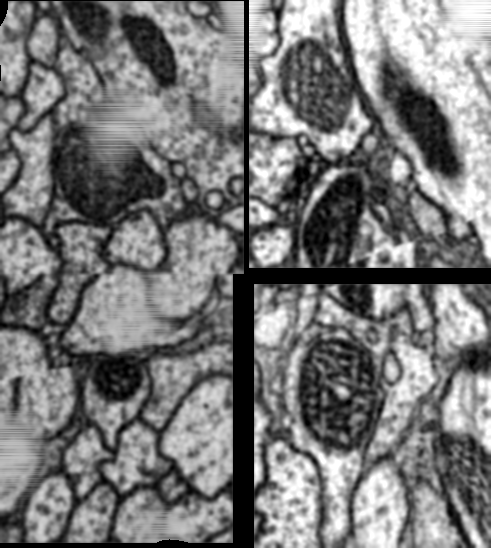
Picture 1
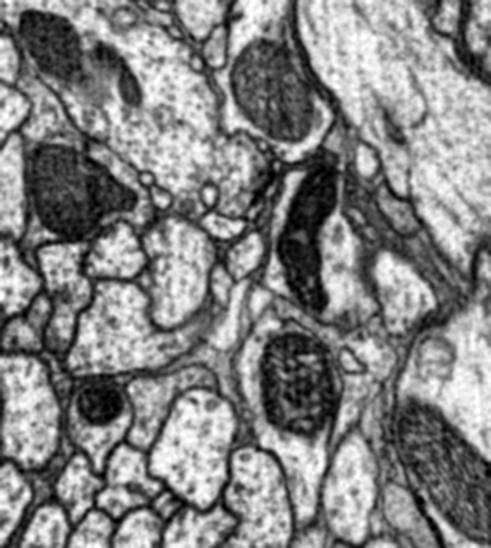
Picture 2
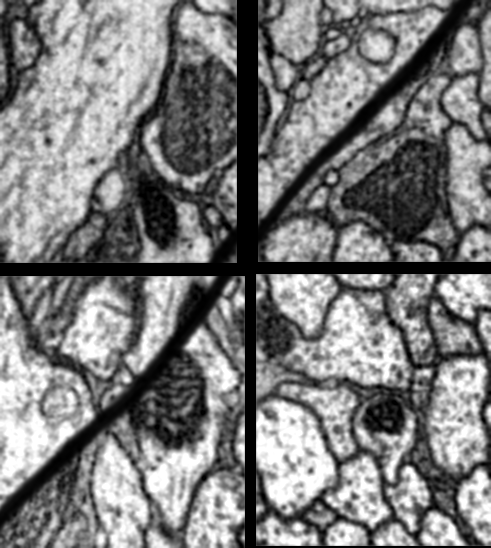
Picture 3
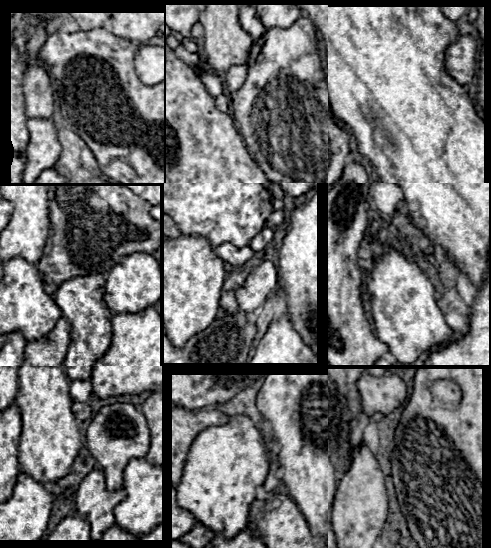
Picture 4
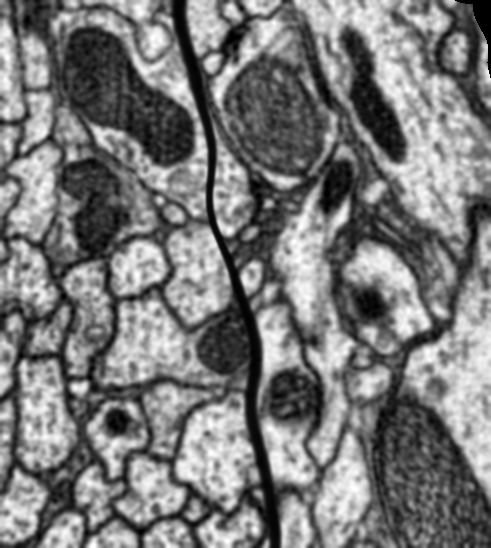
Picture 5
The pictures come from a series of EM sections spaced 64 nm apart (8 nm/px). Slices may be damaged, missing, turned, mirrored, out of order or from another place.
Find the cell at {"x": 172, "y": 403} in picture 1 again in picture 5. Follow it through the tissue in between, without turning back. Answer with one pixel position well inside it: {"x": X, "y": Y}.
{"x": 167, "y": 404}

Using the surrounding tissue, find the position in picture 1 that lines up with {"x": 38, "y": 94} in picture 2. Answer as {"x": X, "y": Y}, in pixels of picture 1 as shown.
{"x": 75, "y": 73}

